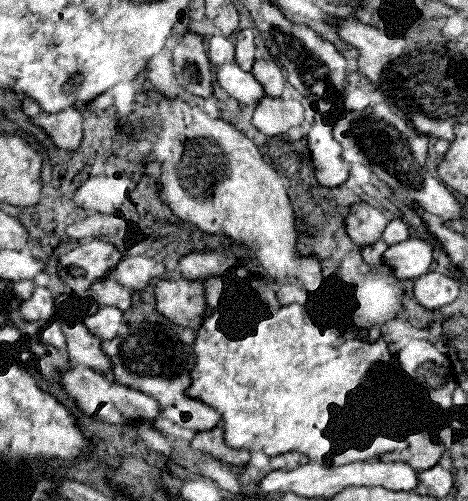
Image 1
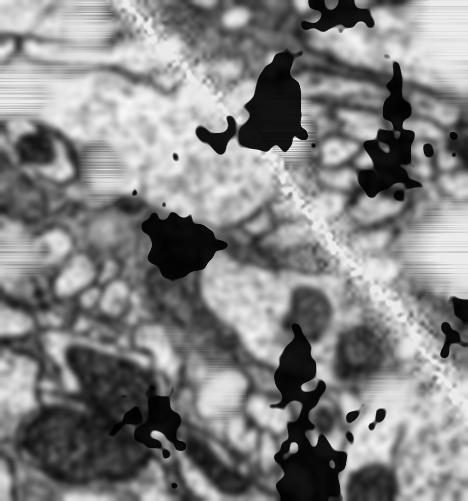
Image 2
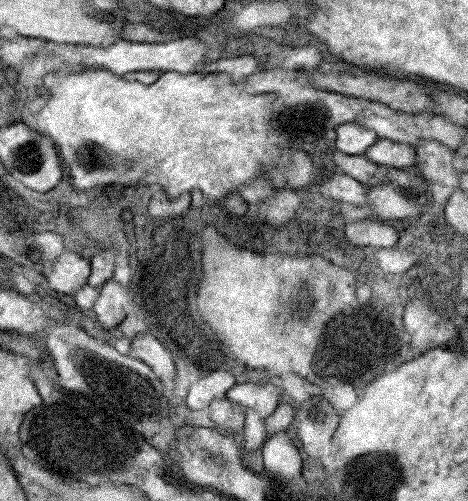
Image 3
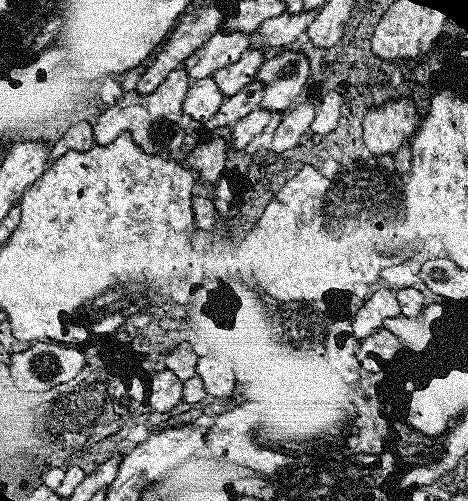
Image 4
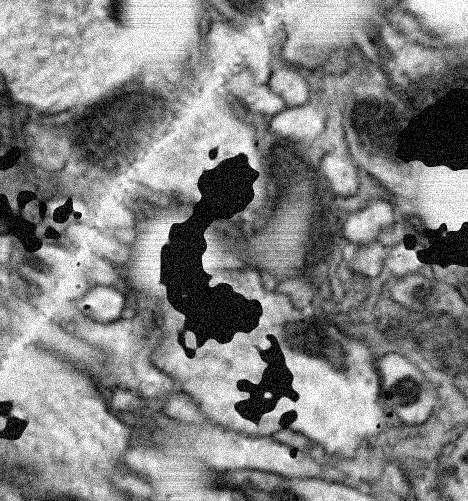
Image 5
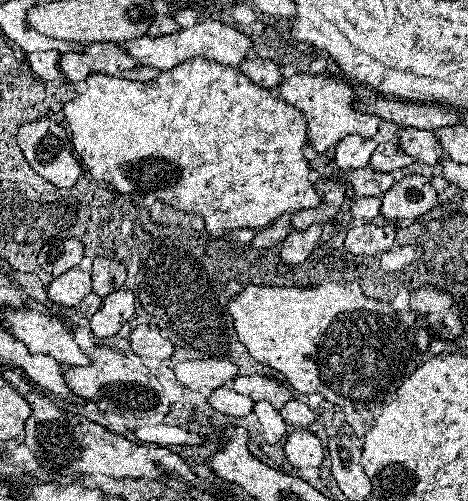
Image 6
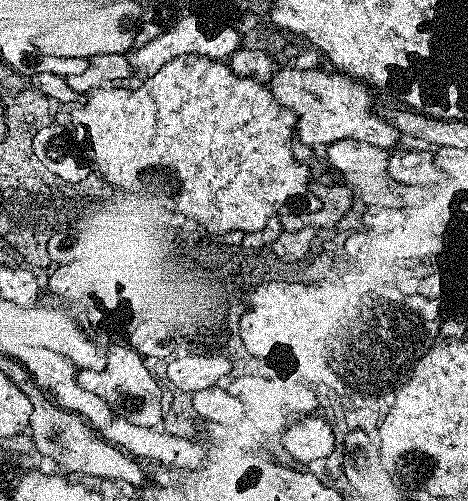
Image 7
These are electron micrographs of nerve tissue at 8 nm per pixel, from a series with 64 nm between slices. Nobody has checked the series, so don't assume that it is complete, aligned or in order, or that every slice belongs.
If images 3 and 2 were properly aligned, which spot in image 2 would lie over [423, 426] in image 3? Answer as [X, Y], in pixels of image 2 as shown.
[419, 435]

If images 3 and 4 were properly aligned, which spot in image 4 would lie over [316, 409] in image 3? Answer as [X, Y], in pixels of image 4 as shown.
[424, 273]

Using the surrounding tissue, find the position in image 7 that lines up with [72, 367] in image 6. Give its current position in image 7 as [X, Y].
[71, 361]

